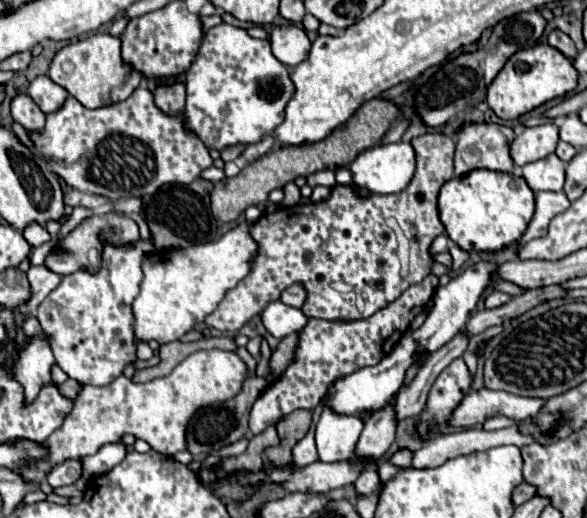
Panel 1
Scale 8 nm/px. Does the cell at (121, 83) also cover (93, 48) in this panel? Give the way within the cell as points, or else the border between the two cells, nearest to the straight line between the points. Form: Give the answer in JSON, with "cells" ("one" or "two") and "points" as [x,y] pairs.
{"cells":"one","points":[[102,70]]}

